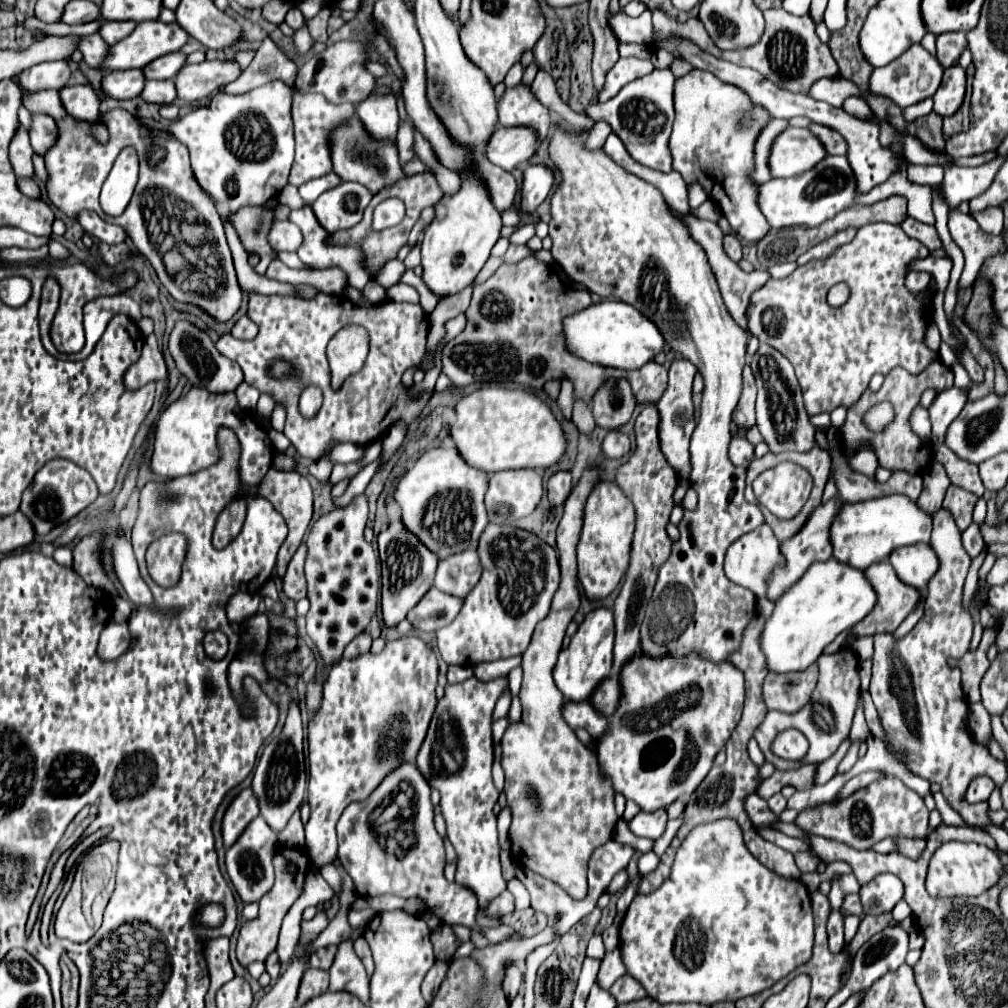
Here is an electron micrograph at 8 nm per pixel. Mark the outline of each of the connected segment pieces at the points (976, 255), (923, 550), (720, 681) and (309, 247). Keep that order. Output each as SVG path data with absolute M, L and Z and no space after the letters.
M950 213L948 229L956 245L964 251L964 257L966 257L962 277L958 281L958 293L964 293L974 283L984 257L1006 251L1006 245L1000 235L984 232L972 216Z
M930 543L908 545L904 549L896 549L896 553L892 553L890 557L890 563L894 571L898 573L900 581L920 591L928 587L930 579L936 575L940 567L940 559Z
M646 653L628 659L620 673L620 699L616 711L610 715L608 731L596 739L596 757L600 773L612 781L612 789L626 799L640 805L644 811L656 811L672 801L690 795L708 775L712 759L726 745L742 715L744 677L740 669L724 663L700 661L698 653L650 657Z
M304 205L302 209L292 209L290 211L290 221L292 223L298 223L300 231L302 231L302 245L298 247L298 257L310 265L310 267L316 267L316 269L326 269L326 267L340 267L348 277L349 285L358 289L363 289L368 283L370 278L368 274L362 274L362 265L366 261L366 253L362 251L360 245L330 245L328 243L328 231L318 223L314 211L310 205Z

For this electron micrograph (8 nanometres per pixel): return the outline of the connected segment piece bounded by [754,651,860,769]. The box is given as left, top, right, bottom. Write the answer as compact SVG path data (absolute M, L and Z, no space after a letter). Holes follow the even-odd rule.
M848 651L846 661L844 661L842 653L820 655L816 665L818 665L818 685L814 689L814 695L812 695L810 703L804 709L800 709L800 713L794 713L792 717L778 715L776 711L768 711L762 725L758 725L756 731L754 731L754 739L758 741L762 753L766 755L766 761L774 763L776 769L796 769L796 767L800 767L804 763L822 763L822 761L826 761L828 757L832 757L836 753L838 745L850 733L850 725L852 725L856 701L858 701L858 691L860 691L858 659L850 651ZM788 727L800 729L804 733L804 737L808 739L808 743L810 743L810 749L808 749L806 757L800 759L800 761L786 761L786 759L772 753L772 743L774 743L776 735L786 731Z

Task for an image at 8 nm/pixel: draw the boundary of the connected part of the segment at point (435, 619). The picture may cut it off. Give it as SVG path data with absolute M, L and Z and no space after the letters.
M430 589L416 607L412 607L406 615L406 619L412 623L414 629L420 631L436 631L444 625L448 625L456 613L460 611L462 599L448 597L446 593L440 593L438 589Z

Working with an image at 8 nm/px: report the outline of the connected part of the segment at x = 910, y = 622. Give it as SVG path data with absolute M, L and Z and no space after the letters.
M925 597L922 598L922 601L917 605L916 609L908 615L908 617L900 624L900 626L894 631L893 636L895 642L904 637L907 633L909 633L918 623L918 621L924 615L924 604Z

